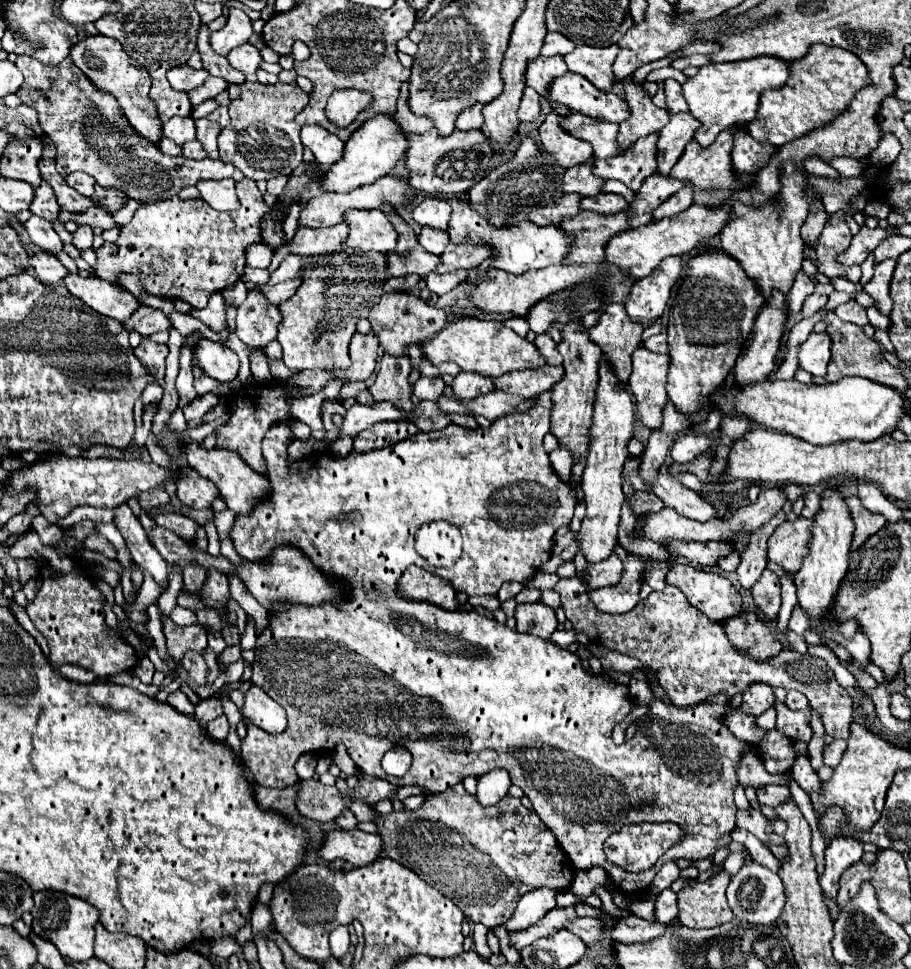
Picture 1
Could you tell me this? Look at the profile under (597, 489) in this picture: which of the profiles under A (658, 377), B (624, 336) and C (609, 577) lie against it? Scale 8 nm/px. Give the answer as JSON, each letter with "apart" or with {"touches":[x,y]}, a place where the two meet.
{"A":{"touches":[633,400]},"B":{"touches":[613,370]},"C":{"touches":[602,560]}}

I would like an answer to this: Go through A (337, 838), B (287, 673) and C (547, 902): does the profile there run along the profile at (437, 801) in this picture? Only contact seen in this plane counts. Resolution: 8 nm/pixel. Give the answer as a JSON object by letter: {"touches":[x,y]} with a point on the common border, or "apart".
{"A":{"touches":[381,843]},"B":{"touches":[555,838]},"C":{"touches":[526,893]}}

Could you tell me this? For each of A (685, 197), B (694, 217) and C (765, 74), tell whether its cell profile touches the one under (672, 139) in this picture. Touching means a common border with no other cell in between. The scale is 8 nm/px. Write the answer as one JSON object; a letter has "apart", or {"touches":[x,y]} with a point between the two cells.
{"A":"apart","B":"apart","C":{"touches":[696,119]}}

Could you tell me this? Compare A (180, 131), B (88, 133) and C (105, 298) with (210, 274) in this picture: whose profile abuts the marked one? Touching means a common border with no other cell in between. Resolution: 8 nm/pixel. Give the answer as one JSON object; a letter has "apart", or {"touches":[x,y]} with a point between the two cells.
{"A":"apart","B":{"touches":[159,199]},"C":{"touches":[106,281]}}

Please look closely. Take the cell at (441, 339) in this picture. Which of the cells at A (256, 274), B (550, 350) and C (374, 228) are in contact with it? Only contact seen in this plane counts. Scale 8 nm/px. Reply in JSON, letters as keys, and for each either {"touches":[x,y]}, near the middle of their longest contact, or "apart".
{"A":"apart","B":{"touches":[539,352]},"C":"apart"}

